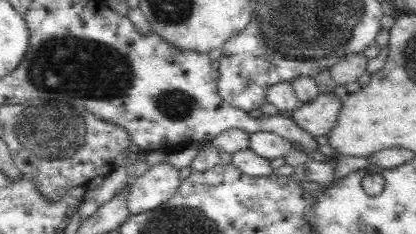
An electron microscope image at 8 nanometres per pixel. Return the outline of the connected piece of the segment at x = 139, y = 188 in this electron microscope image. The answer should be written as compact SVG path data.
M163 161L147 167L146 172L133 179L126 196L131 215L147 212L171 198L180 185L180 170Z

